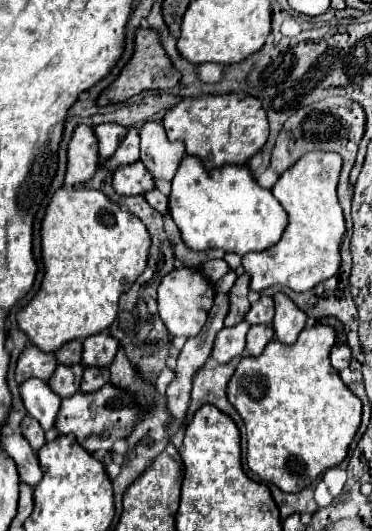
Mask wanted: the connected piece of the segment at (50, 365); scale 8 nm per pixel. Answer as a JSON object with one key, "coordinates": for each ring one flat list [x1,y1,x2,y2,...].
{"coordinates":[[26,347,16,363,16,383,24,383,30,377,38,377,42,381,48,381,56,369,56,357,54,353,40,351,38,347]]}

